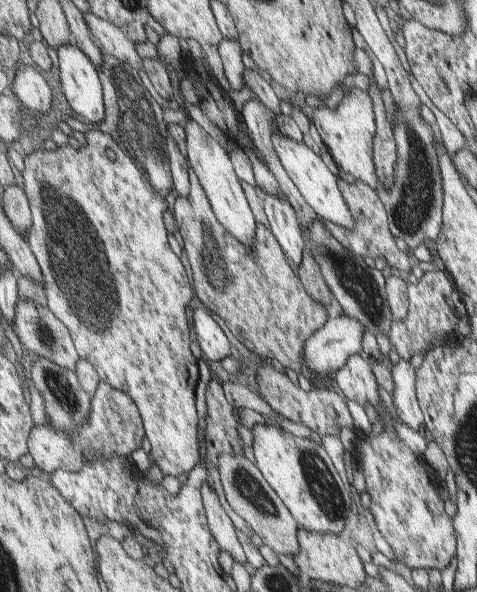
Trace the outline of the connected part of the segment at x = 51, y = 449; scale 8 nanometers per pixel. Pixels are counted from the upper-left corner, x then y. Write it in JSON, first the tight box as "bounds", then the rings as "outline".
{"bounds":[29,382,144,474],"outline":[[[99,382],[89,402],[89,412],[77,428],[56,430],[50,423],[34,427],[29,438],[29,453],[36,466],[52,474],[55,470],[78,472],[91,460],[104,459],[108,465],[130,456],[138,449],[144,436],[144,423],[136,403],[128,394]]]}

